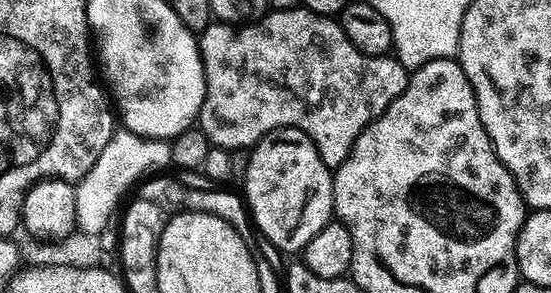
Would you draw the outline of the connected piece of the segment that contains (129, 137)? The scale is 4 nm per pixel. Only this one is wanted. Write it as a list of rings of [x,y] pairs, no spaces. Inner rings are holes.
[[[126,129],[116,130],[109,145],[101,149],[101,157],[97,157],[93,169],[89,169],[89,173],[85,173],[85,177],[78,180],[75,187],[78,230],[90,235],[102,236],[103,230],[111,223],[111,214],[115,210],[116,212],[120,210],[124,202],[123,194],[131,186],[135,187],[148,173],[158,172],[160,170],[158,167],[168,166],[170,163],[171,144],[168,140],[147,139],[144,135]],[[119,202],[121,202],[120,207]]]

